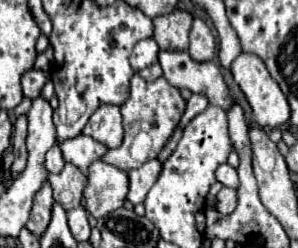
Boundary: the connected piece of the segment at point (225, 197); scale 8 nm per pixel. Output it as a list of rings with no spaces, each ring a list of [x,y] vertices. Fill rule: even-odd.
[[[223,187],[219,193],[217,193],[217,209],[219,213],[233,213],[237,207],[237,191],[231,189],[231,187]]]

